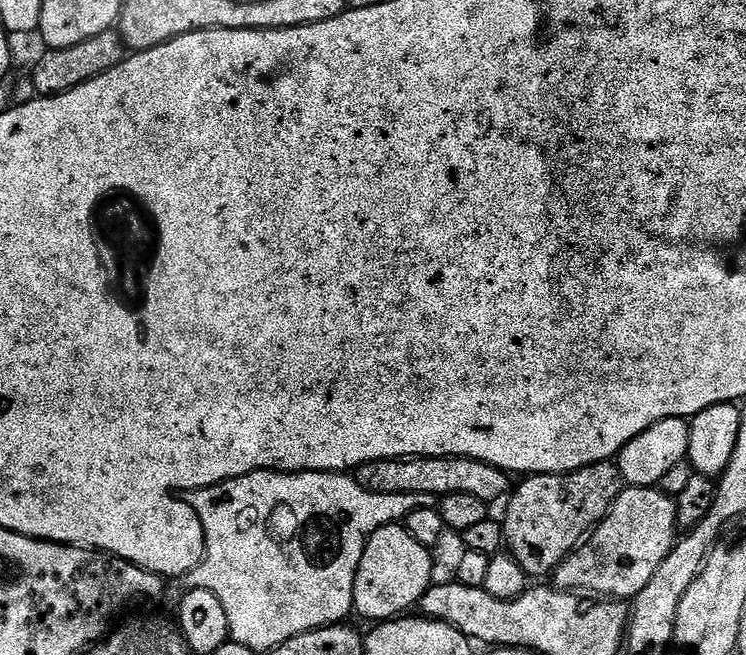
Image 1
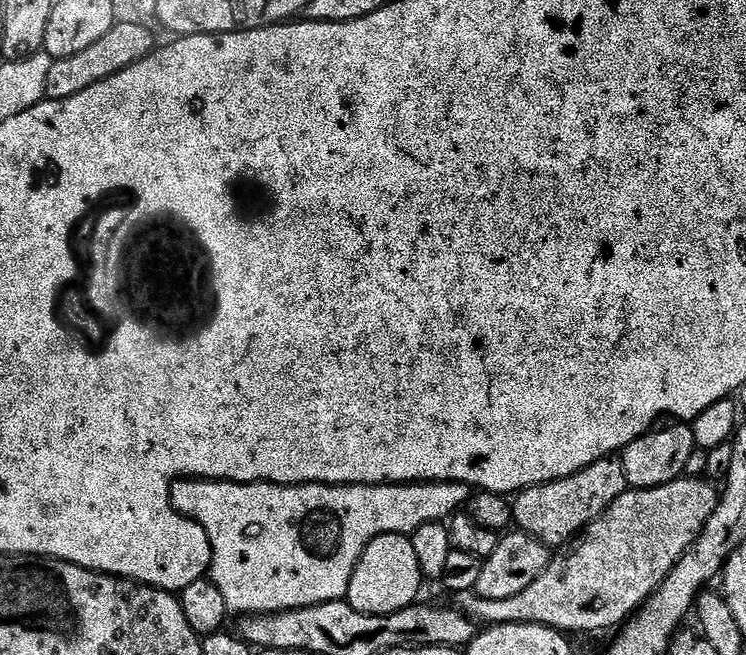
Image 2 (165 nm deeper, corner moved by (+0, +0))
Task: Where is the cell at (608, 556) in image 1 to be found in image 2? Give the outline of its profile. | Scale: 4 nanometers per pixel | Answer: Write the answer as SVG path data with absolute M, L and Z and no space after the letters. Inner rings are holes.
M681 478L670 482L666 486L657 488L637 488L623 492L617 500L612 503L608 509L597 520L592 521L579 536L573 536L566 544L561 544L555 549L552 561L526 586L526 590L512 595L510 598L482 598L476 595L475 591L457 592L454 596L454 607L456 611L464 616L469 616L480 626L495 626L498 624L541 624L547 628L555 628L557 632L573 634L572 632L604 632L607 628L619 629L637 610L643 608L644 603L658 590L658 586L674 570L674 566L686 554L686 550L699 538L700 532L706 526L710 514L714 514L716 502L718 499L718 488L715 483L709 482L704 478Z

